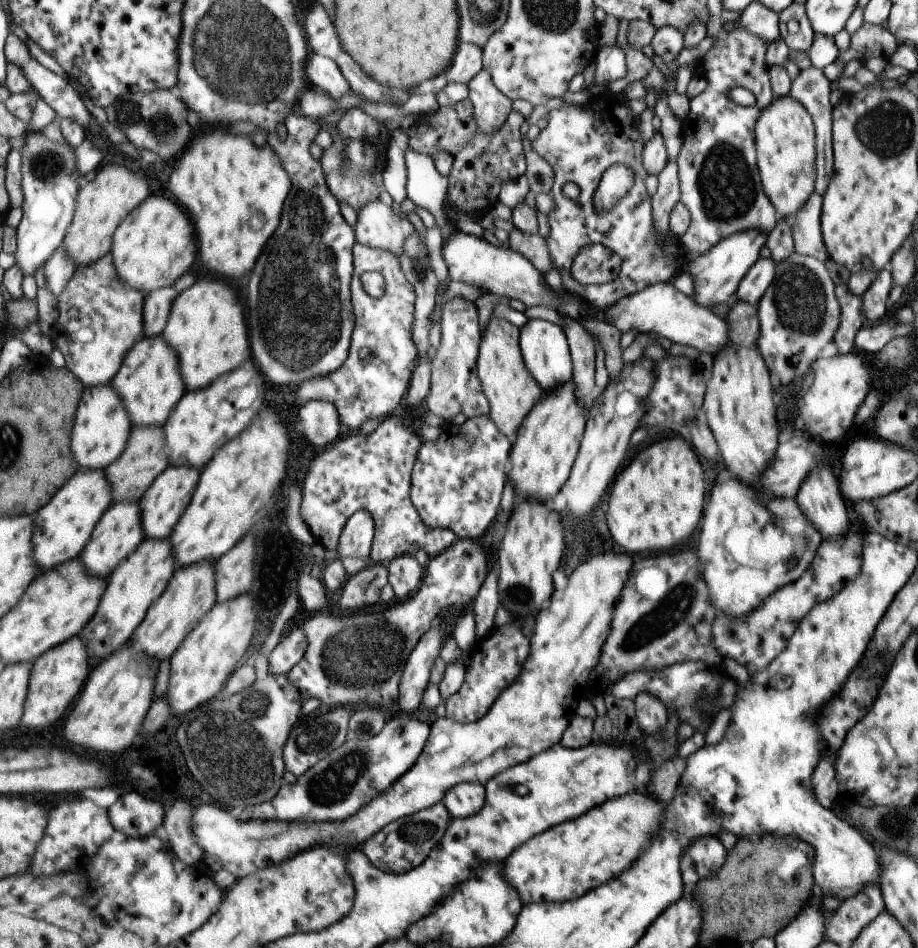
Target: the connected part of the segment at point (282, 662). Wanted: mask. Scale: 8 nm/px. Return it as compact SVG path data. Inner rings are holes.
M291 626L285 631L280 642L269 655L269 672L282 675L293 670L293 667L305 656L308 647L308 636L303 626Z

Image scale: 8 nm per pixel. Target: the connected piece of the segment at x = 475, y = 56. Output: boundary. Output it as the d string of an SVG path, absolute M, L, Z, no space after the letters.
M460 43L452 66L446 72L448 82L469 84L471 78L482 69L482 49L476 44Z

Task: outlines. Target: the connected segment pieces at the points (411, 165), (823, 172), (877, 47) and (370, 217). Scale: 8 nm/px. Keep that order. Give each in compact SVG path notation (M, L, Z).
M411 144L406 150L406 161L408 198L425 208L447 233L453 228L453 223L447 219L445 206L449 178L437 168L434 157L420 153Z
M809 65L807 68L800 70L792 79L790 79L790 89L788 95L793 97L805 110L809 113L814 126L815 137L815 180L814 191L821 196L824 193L825 187L828 185L832 173L832 138L831 138L831 109L829 104L829 84L821 69Z
M863 23L853 34L850 34L849 45L837 53L834 63L844 67L849 60L857 60L863 64L871 57L879 57L887 61L897 44L894 36L882 25Z
M381 200L371 201L358 210L355 229L359 243L393 251L399 258L415 230L407 217Z

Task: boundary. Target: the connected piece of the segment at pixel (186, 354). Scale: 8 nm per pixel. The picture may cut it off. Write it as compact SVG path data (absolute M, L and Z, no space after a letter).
M201 278L173 304L163 336L177 351L182 375L189 391L213 384L221 374L239 368L251 358L249 328L237 292L219 278Z

